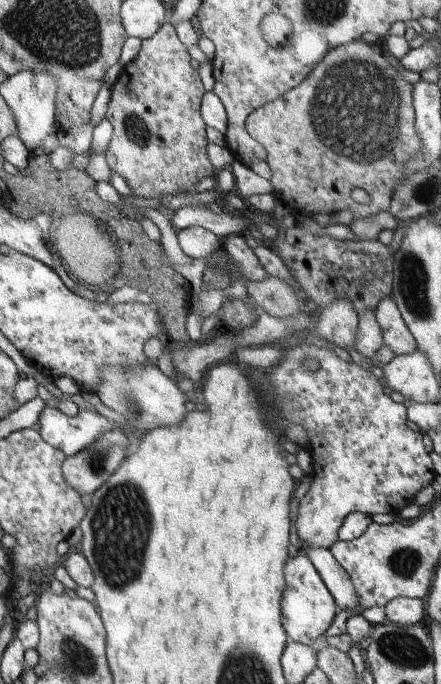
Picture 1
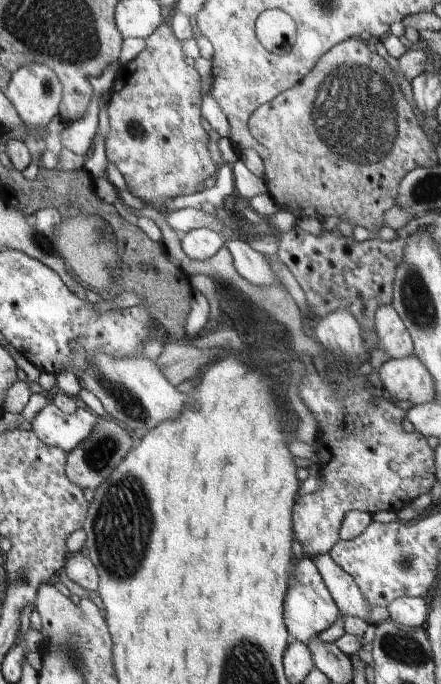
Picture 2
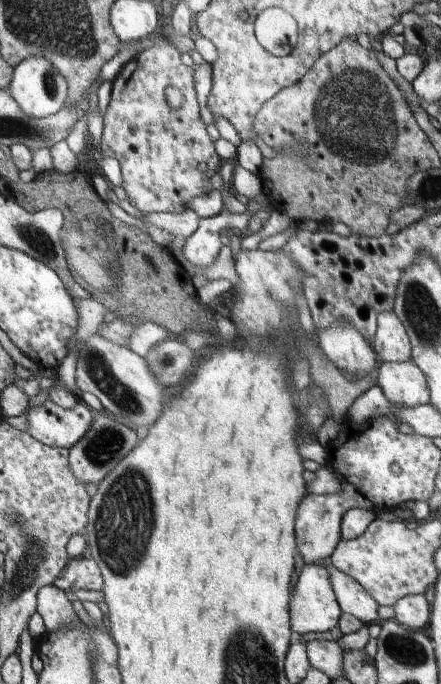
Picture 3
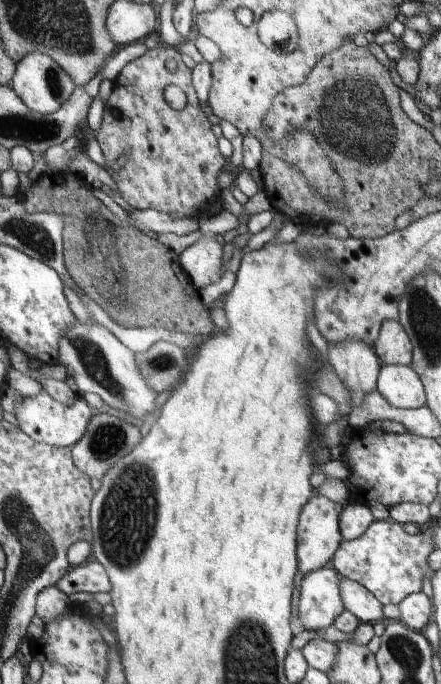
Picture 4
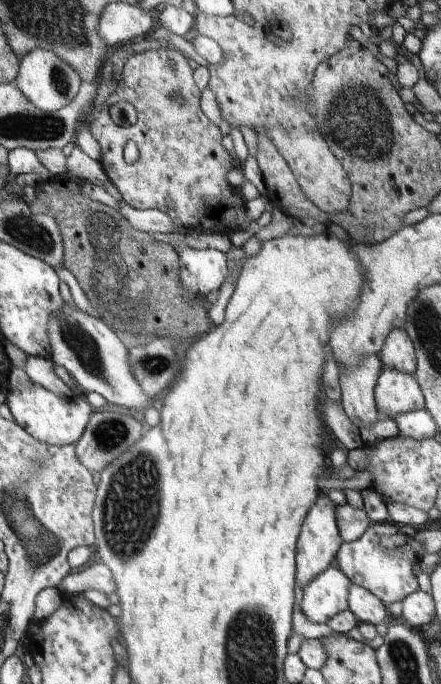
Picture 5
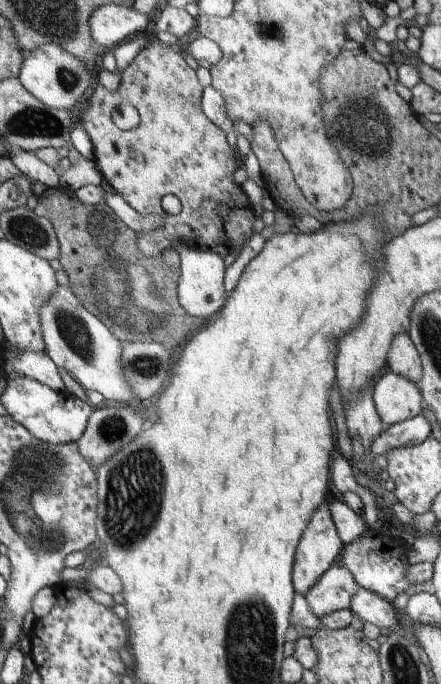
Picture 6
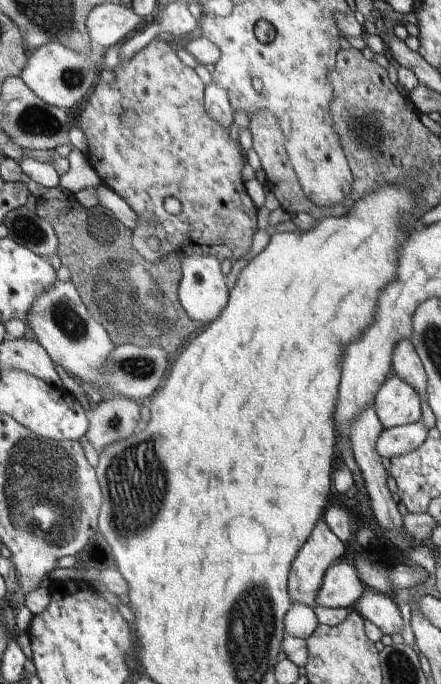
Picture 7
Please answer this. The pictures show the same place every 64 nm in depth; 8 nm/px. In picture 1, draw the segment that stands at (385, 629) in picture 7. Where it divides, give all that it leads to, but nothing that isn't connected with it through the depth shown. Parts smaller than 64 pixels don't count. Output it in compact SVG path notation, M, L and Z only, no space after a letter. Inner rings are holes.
M307 546L301 552L311 562L317 576L323 580L325 588L333 596L337 610L345 610L345 608L355 610L355 594L353 594L349 576L347 576L347 572L343 572L343 568L337 564L337 560L333 560L331 552L327 548L319 548L319 546Z

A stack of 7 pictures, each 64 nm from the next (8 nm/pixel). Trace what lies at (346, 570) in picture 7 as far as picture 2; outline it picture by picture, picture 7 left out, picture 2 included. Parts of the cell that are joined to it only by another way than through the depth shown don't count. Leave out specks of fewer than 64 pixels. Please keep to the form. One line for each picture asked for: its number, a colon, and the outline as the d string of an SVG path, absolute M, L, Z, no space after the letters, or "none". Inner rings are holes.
2: M301 556L291 562L287 570L287 590L283 596L283 624L289 634L289 640L309 644L313 638L317 638L323 630L333 626L333 620L339 618L341 612L335 608L315 564L309 556Z
3: M305 562L303 568L299 570L295 586L291 588L289 598L287 598L287 624L289 624L293 638L299 640L311 632L329 632L331 628L335 628L339 624L341 614L343 612L339 610L339 606L333 598L331 586L327 582L327 572L323 570L323 566Z
4: M323 566L309 574L303 574L297 592L295 614L303 630L329 628L337 616L345 612L339 596L339 574L331 566Z
5: M329 566L323 572L303 584L301 596L301 614L309 624L327 624L333 616L347 610L347 578L335 568Z
6: M335 562L303 592L303 598L309 614L321 620L327 614L349 610L349 600L357 588L351 574Z

